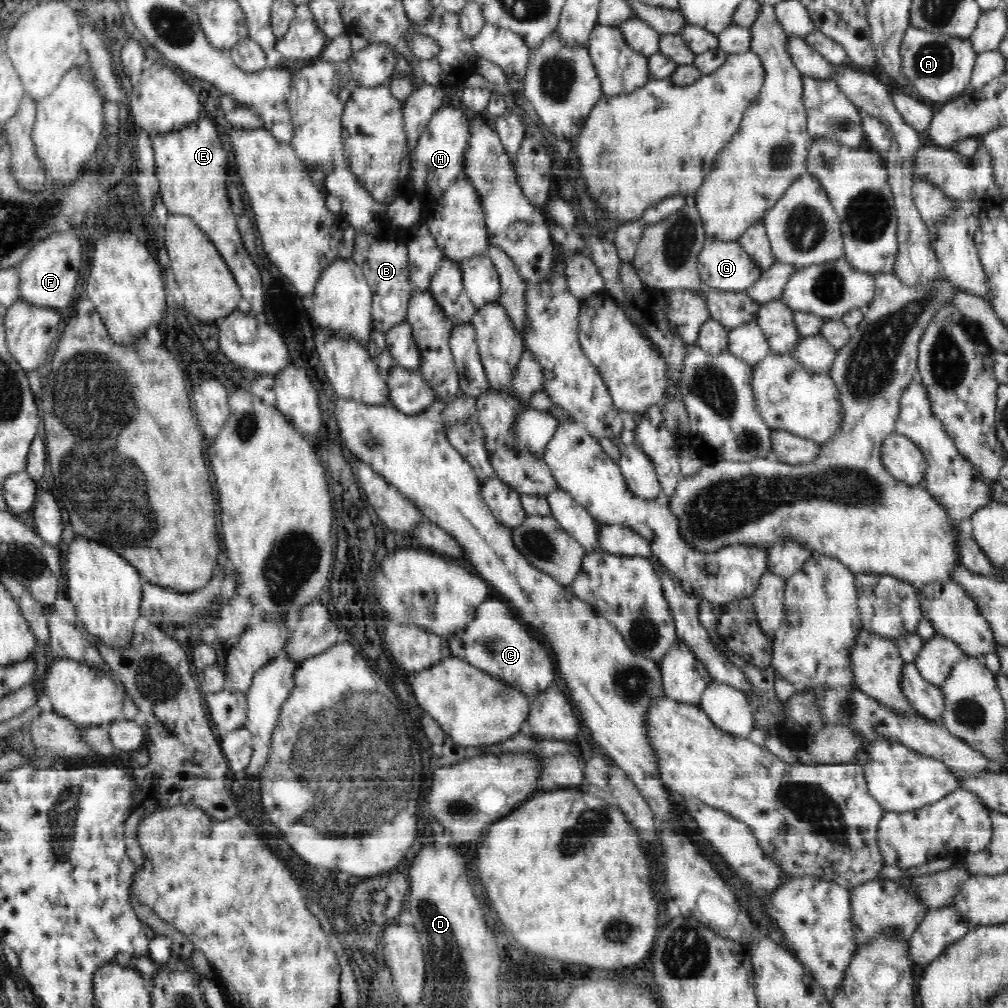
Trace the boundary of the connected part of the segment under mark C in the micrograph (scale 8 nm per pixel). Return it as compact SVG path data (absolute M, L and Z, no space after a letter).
M485 600L477 606L472 622L464 629L447 638L449 654L464 660L473 668L488 673L514 688L524 696L532 698L555 684L556 665L545 644L534 635L531 628L526 628L518 622L512 609L508 610L506 602L500 600Z

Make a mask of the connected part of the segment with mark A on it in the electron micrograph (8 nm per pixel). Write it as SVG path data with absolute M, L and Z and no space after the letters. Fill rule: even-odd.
M913 25L908 26L900 48L902 74L906 80L912 80L914 90L920 92L922 98L932 102L954 100L960 92L967 92L971 82L973 67L977 54L973 50L971 38L953 39L942 33L917 31Z

